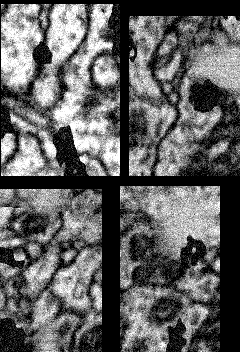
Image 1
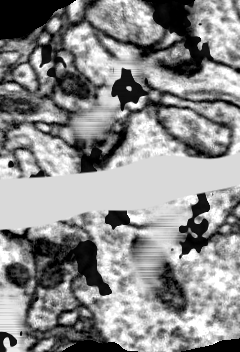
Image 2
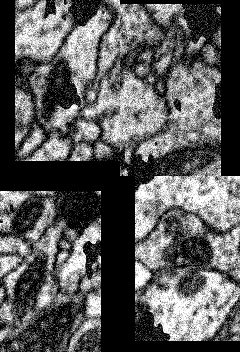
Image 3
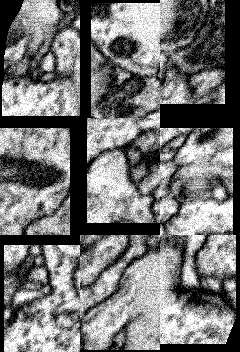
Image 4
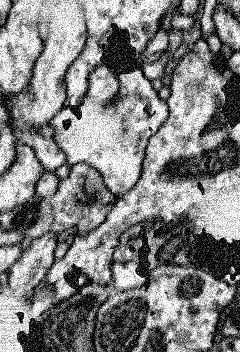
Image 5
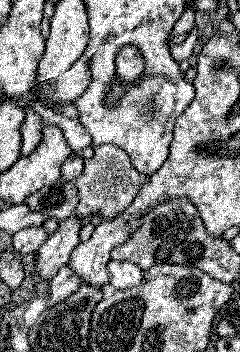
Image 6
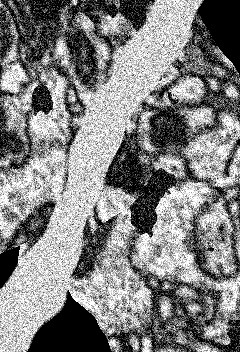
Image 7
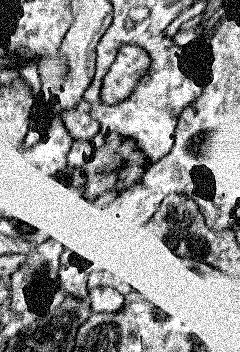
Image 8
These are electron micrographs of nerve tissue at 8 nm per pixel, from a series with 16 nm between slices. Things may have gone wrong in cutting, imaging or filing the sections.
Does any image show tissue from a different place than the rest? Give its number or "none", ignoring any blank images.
none

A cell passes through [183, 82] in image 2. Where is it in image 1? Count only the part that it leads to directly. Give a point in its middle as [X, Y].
[69, 15]

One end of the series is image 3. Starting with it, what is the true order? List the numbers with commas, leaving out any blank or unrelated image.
3, 7, 2, 8, 4, 5, 6, 1

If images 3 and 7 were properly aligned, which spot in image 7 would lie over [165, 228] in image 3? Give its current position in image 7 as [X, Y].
[16, 137]

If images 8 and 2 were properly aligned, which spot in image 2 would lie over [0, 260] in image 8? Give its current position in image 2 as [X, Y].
[28, 69]

